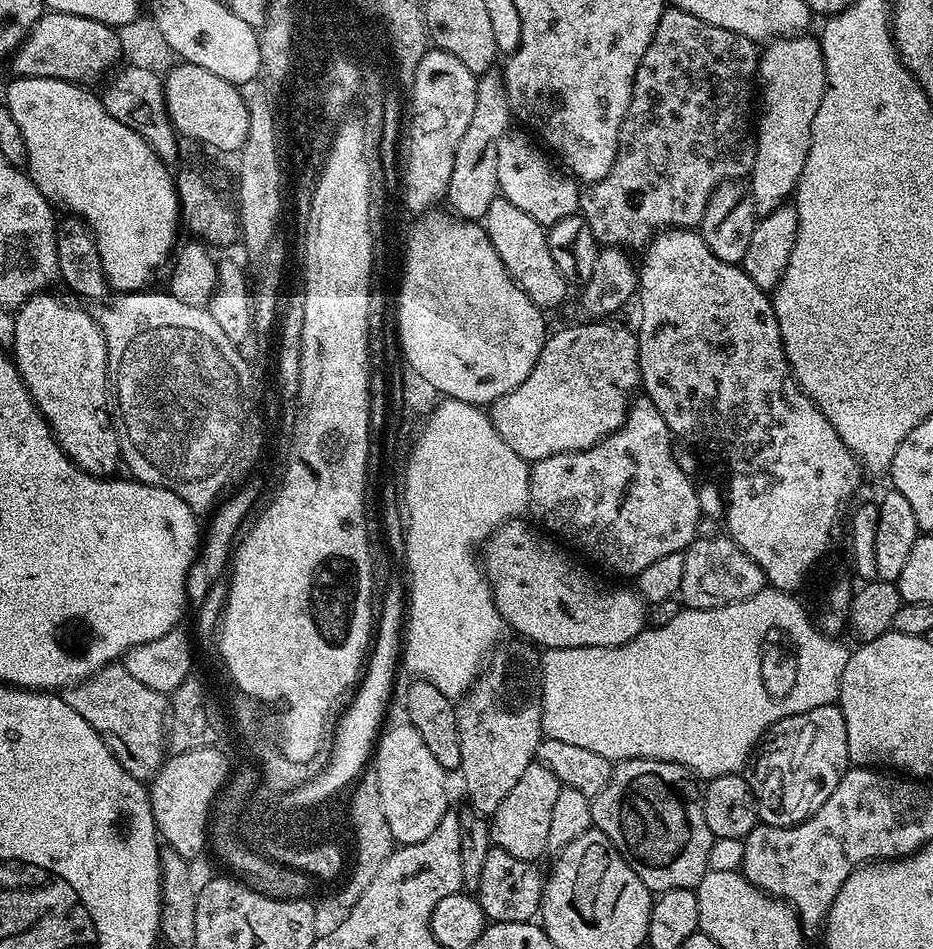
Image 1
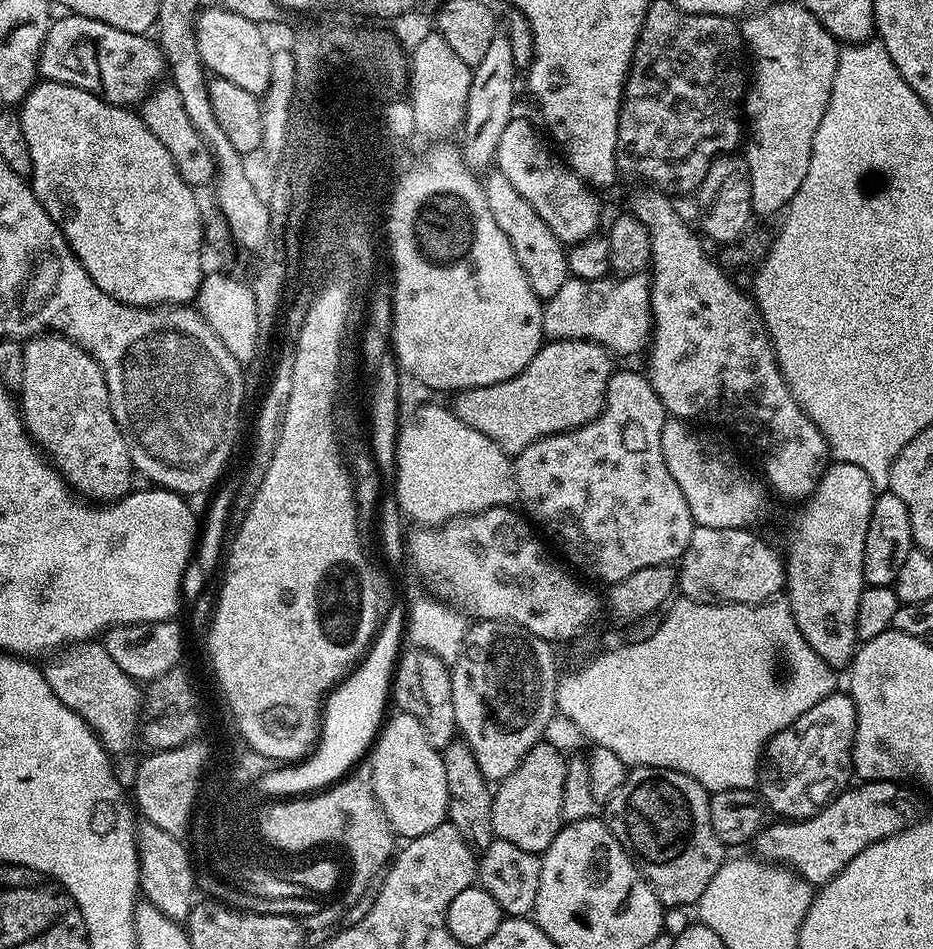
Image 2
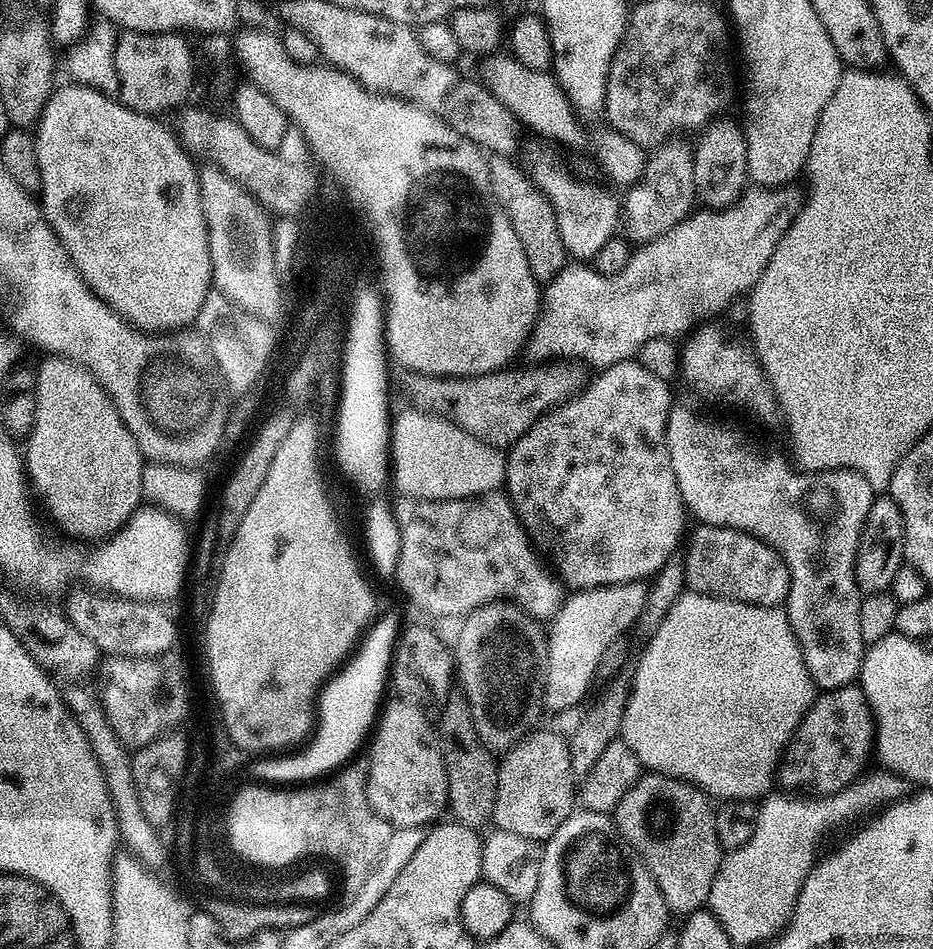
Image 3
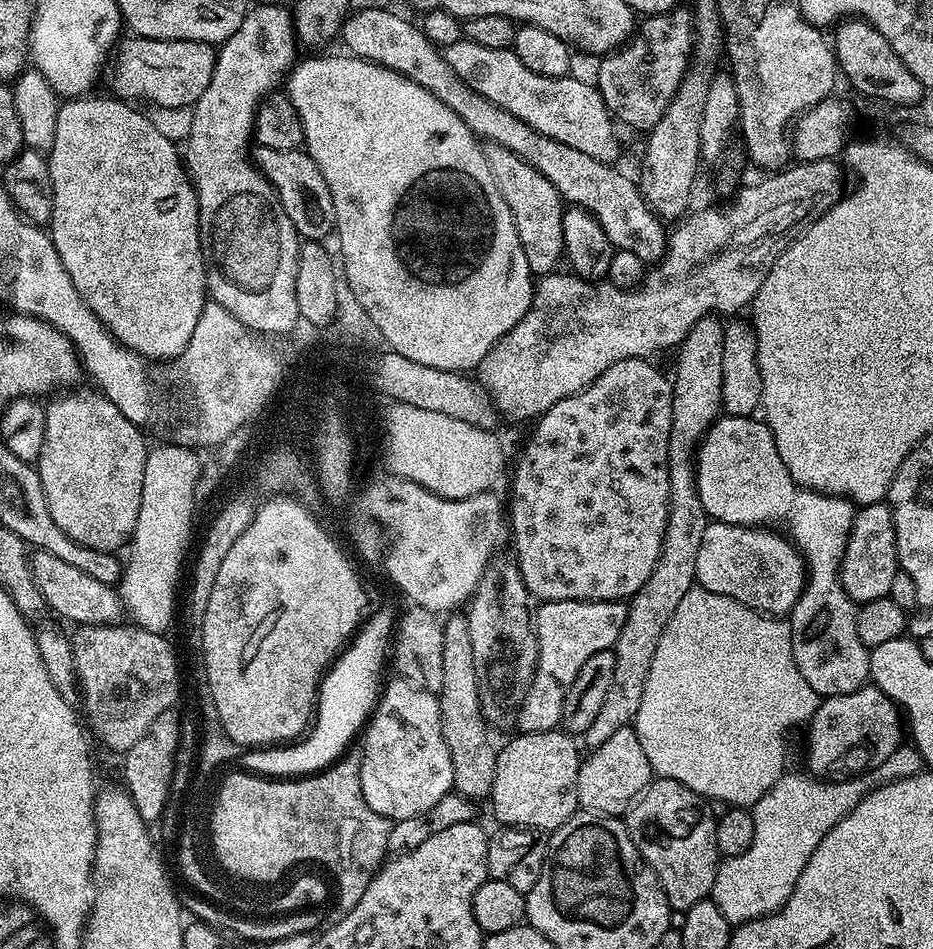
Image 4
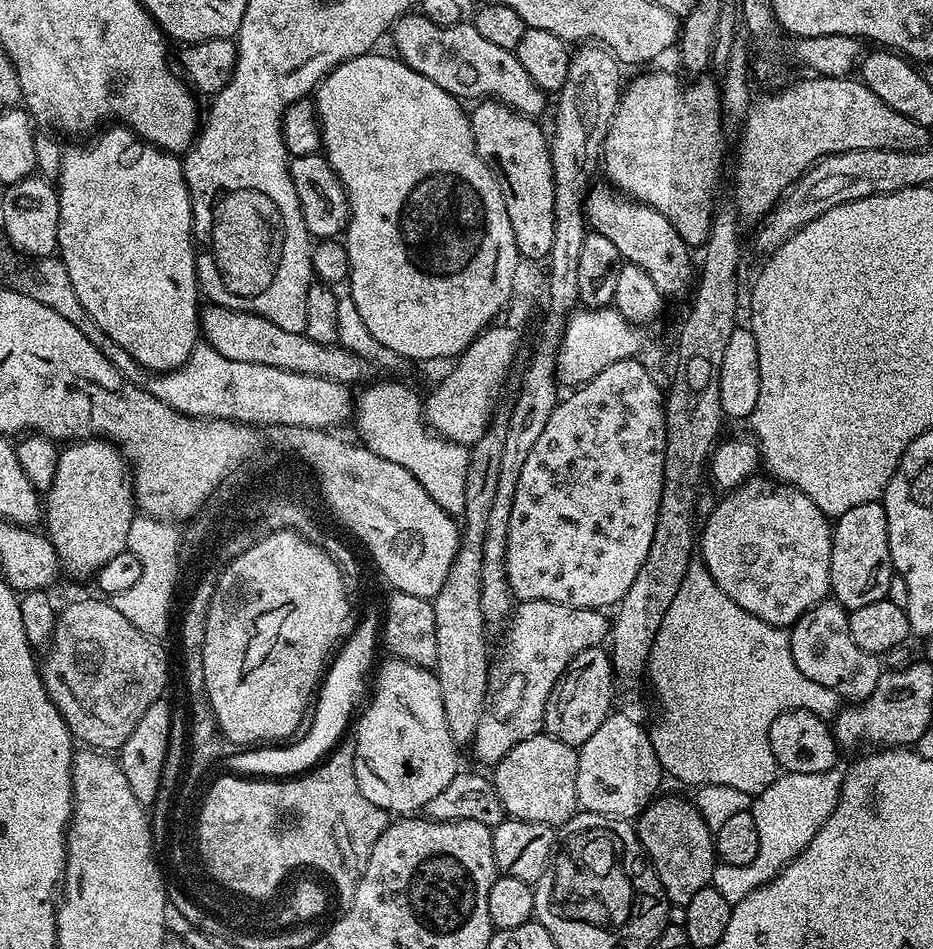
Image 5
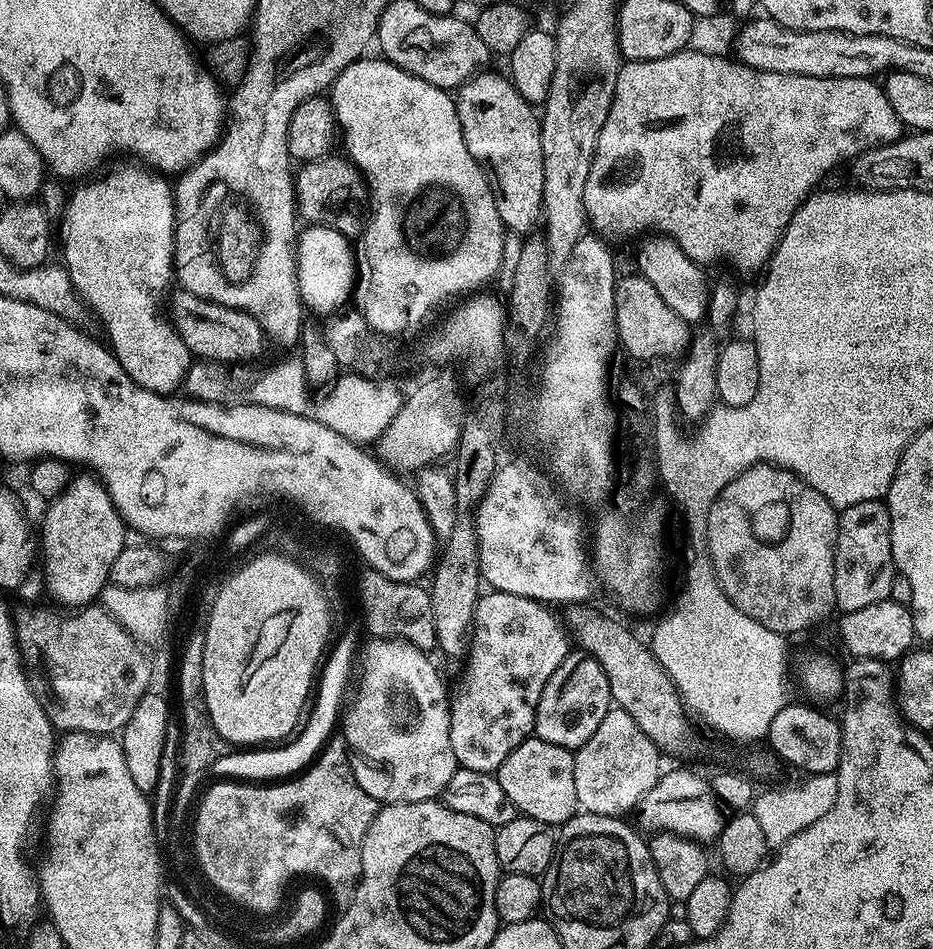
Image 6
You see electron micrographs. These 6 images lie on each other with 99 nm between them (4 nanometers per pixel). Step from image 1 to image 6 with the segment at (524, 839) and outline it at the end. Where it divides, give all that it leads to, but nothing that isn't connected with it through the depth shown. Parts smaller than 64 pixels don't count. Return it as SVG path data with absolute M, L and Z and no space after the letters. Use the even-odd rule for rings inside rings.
M533 734L510 750L510 758L494 774L502 790L506 790L506 798L514 802L517 813L553 826L565 824L577 815L573 749L554 746L554 742L539 740Z

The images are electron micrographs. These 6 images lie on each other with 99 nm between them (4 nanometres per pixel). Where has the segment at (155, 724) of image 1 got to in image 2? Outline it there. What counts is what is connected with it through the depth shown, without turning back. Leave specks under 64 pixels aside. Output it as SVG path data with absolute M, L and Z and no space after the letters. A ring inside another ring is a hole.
M100 642L67 645L55 653L54 659L56 664L42 668L50 690L91 726L109 754L130 751L132 743L138 740L138 725L142 720L141 685L124 673Z

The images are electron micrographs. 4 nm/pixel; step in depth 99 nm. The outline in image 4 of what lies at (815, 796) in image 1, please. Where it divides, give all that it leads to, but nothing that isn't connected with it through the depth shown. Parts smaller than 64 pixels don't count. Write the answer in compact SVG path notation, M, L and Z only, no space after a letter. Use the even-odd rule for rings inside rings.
M869 682L863 688L838 694L837 696L823 697L818 710L811 720L807 721L808 728L808 768L807 771L817 778L835 780L837 778L851 778L863 776L872 768L882 766L894 750L898 750L902 743L902 712L894 701L875 684Z

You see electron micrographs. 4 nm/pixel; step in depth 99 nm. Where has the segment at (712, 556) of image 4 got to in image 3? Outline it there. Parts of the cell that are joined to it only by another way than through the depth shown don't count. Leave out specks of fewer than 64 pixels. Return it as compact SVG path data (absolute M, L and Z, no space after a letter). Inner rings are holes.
M700 526L697 529L693 536L691 533L687 537L684 556L682 552L684 583L693 593L767 608L775 608L787 601L790 574L786 562L773 548L736 528Z

